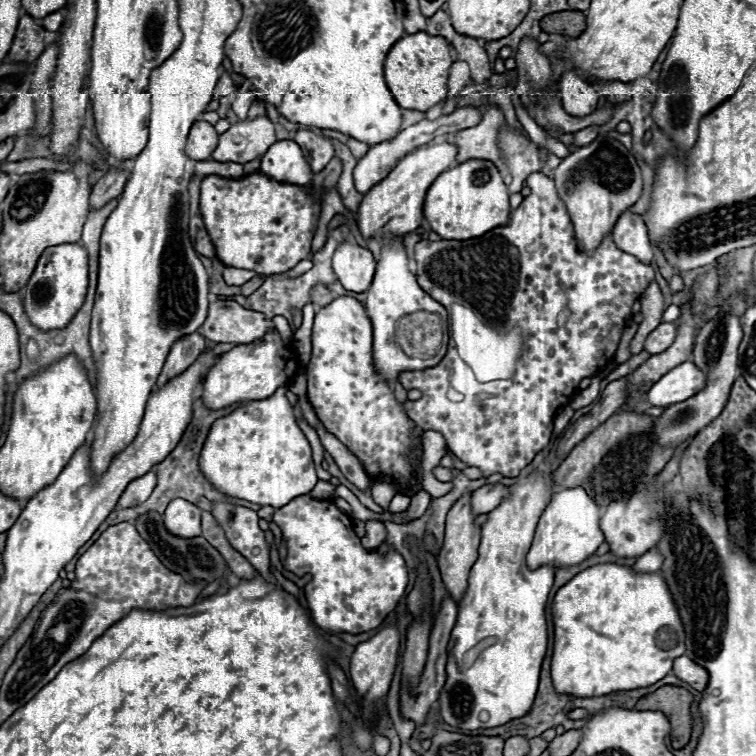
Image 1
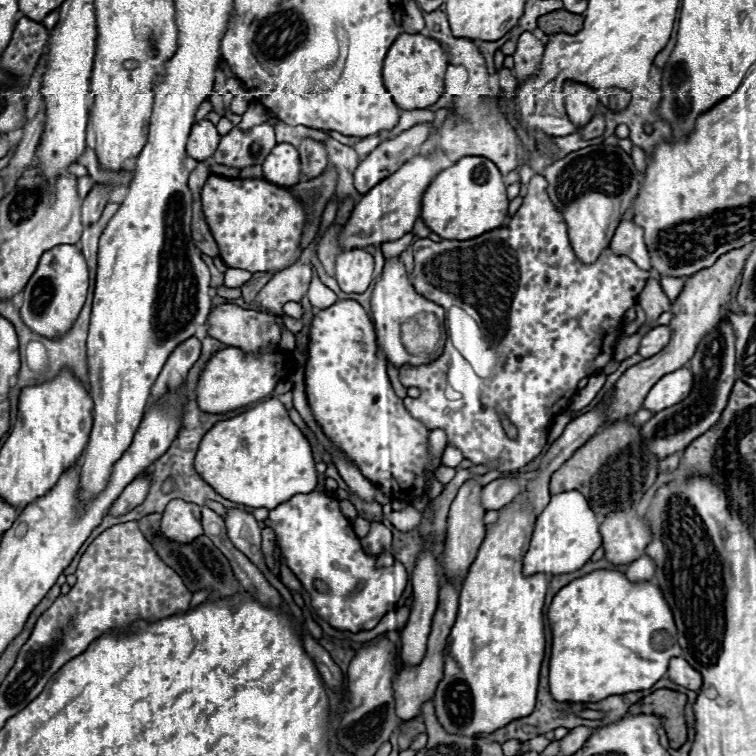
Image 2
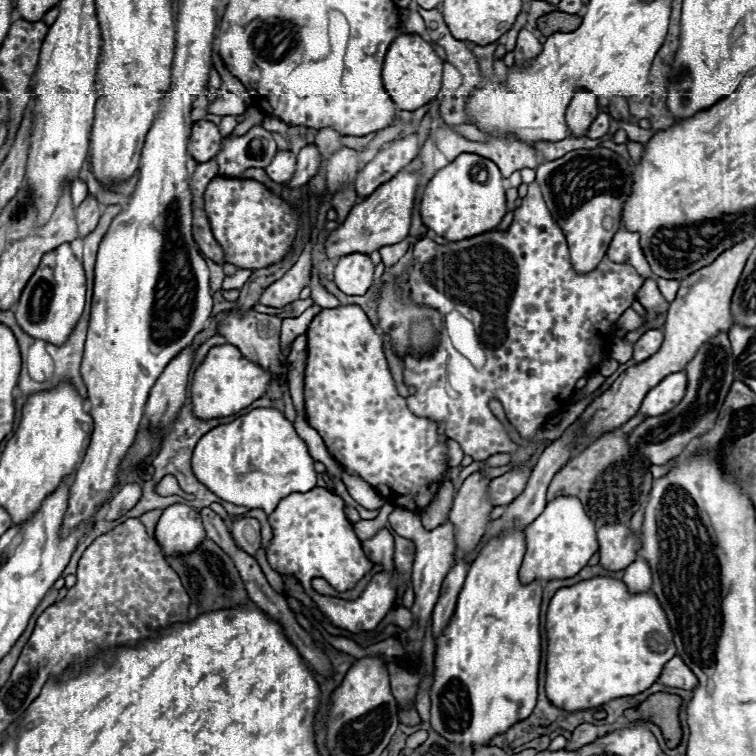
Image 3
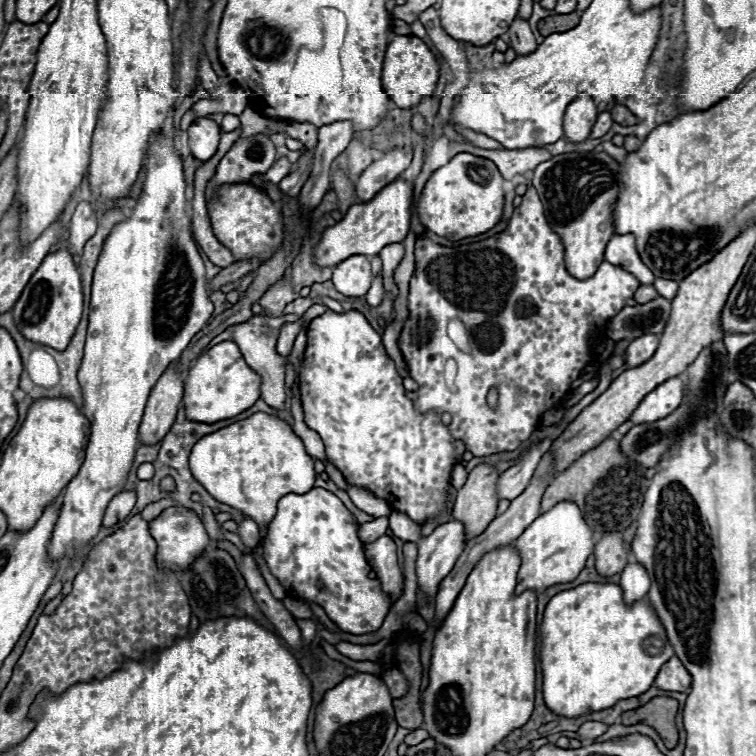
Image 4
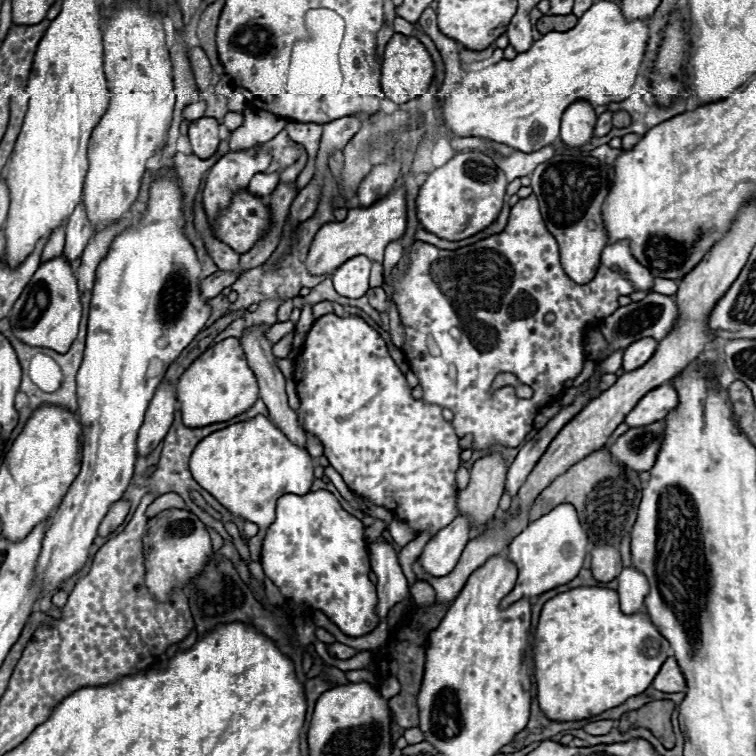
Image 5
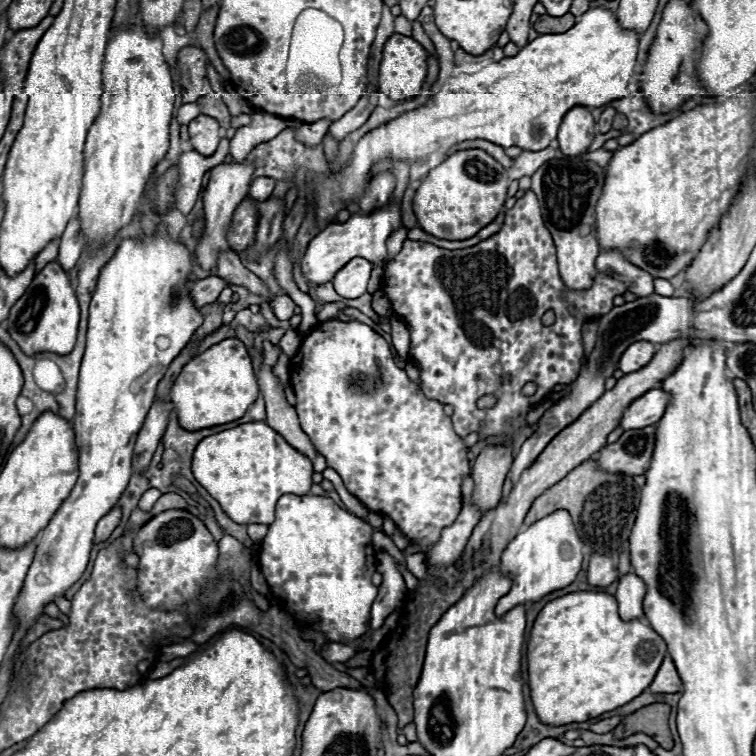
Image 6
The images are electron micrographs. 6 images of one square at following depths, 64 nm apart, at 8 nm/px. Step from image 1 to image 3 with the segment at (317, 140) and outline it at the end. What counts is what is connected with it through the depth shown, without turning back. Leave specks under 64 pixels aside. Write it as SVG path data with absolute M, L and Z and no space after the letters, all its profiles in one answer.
M306 144L300 154L298 154L298 162L296 162L296 172L294 172L294 178L286 184L290 188L298 188L306 182L310 182L318 170L320 170L320 164L322 164L322 156L318 152L318 148L314 144Z

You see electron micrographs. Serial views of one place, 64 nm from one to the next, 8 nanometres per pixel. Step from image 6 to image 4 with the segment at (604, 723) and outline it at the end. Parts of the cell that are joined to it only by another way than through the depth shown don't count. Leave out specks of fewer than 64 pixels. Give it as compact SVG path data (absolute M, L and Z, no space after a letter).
M584 722L580 728L578 728L578 740L584 742L584 740L594 740L598 736L602 736L604 732L608 730L608 724L602 724L602 722Z

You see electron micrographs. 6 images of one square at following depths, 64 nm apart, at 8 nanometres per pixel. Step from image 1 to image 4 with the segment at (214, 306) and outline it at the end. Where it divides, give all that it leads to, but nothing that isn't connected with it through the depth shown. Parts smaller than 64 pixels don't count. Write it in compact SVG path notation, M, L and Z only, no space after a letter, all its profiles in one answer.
M254 314L250 320L246 322L240 322L240 324L234 324L232 326L232 342L238 344L244 360L250 364L250 368L254 368L260 376L262 376L262 400L266 404L270 404L276 414L286 420L290 426L292 426L292 416L288 416L284 412L284 398L286 398L286 392L284 392L284 364L286 364L286 358L280 356L276 352L276 340L278 340L278 334L280 334L280 326L286 322L295 322L298 320L296 315L278 316L278 318L272 318L272 316L262 316L262 314Z

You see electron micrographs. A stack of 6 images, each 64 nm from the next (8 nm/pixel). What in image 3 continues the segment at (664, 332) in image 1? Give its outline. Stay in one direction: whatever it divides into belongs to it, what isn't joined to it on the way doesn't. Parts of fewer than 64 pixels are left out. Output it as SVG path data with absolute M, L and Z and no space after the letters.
M648 330L640 336L640 340L634 344L634 360L642 362L646 358L650 358L652 354L656 354L656 350L660 350L664 342L664 332L662 330Z

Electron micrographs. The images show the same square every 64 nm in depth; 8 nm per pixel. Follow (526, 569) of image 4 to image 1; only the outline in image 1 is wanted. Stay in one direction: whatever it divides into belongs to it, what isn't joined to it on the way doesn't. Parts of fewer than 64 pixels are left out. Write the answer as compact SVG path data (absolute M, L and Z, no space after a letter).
M566 488L558 494L554 494L552 502L540 516L540 522L536 526L532 548L526 556L528 568L538 568L544 564L552 566L574 566L586 560L590 554L598 550L598 546L604 542L604 534L598 526L600 520L600 506L594 502L594 498L582 488Z

